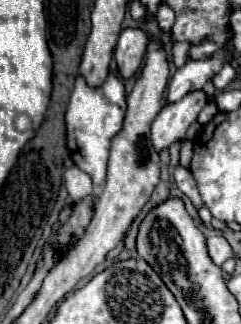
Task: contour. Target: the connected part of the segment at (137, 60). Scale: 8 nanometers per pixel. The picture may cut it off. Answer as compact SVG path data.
M136 27L122 29L114 51L118 71L122 77L132 77L140 69L146 53L146 45L148 45L148 39L142 29L136 29Z

